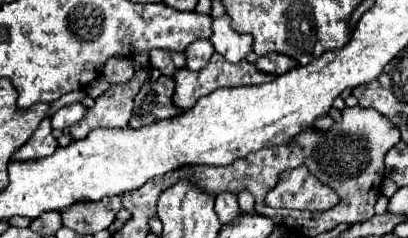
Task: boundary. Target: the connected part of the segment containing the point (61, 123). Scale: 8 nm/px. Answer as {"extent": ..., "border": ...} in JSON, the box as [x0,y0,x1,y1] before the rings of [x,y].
{"extent":[51,104,87,130],"border":[[[71,104],[71,106],[65,106],[61,110],[57,110],[51,118],[51,126],[53,128],[59,128],[59,130],[65,130],[77,122],[83,120],[87,108],[83,104]]]}

